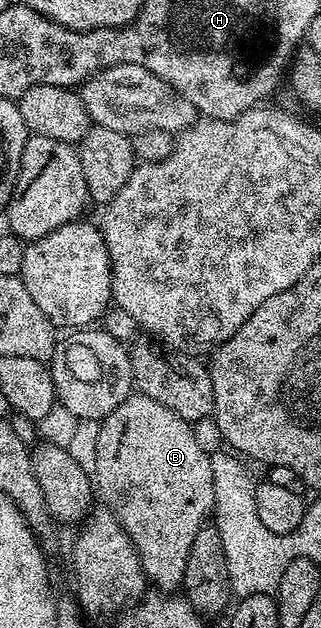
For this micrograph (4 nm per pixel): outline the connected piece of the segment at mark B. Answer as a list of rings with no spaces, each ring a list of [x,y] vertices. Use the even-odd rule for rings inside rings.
[[[144,394],[130,395],[103,422],[105,430],[100,448],[104,463],[101,468],[109,472],[109,484],[117,499],[116,515],[137,547],[146,577],[161,587],[158,589],[176,589],[173,588],[176,584],[184,585],[192,542],[214,511],[215,482],[212,481],[210,453],[201,448],[190,421],[175,415],[167,410],[167,406]]]

